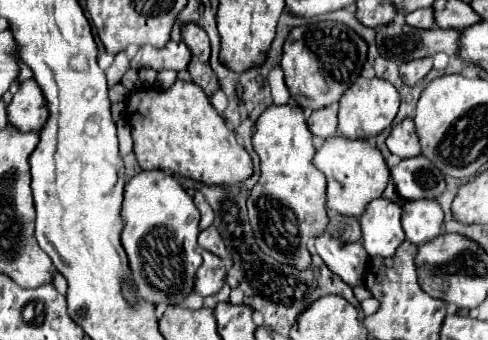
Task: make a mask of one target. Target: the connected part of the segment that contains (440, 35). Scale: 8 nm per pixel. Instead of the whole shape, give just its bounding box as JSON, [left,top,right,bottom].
[376,22,460,64]

